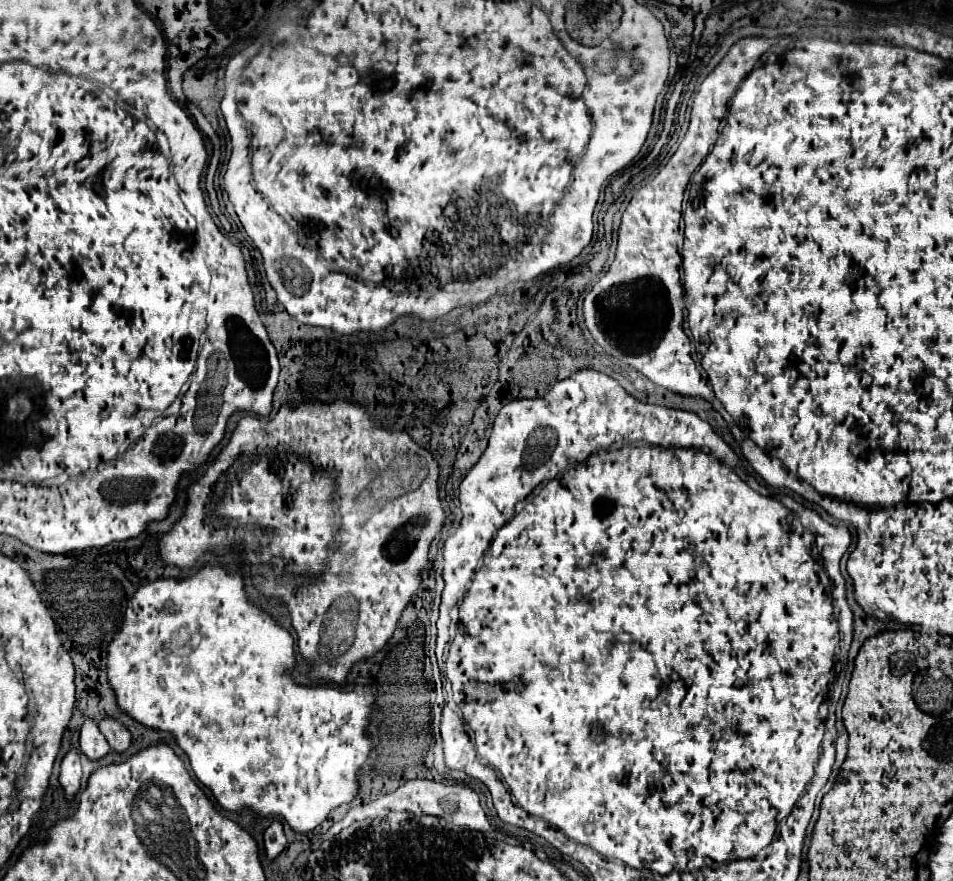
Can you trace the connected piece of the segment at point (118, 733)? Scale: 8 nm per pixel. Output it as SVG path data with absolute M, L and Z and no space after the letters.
M104 717L100 721L100 731L106 735L110 747L114 751L118 751L118 753L126 751L128 745L130 745L130 741L132 741L132 735L126 729L126 725L122 721L118 721L116 717Z

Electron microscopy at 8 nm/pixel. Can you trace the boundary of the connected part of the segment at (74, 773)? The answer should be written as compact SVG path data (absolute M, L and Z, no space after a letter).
M70 749L64 755L62 767L60 767L60 783L62 783L68 799L72 799L78 793L80 777L82 777L82 771L80 771L80 753L78 753L78 749Z

